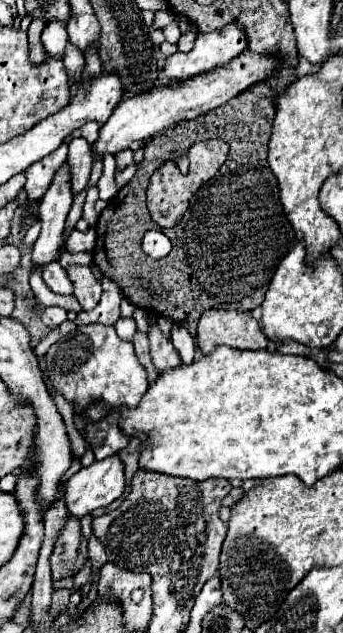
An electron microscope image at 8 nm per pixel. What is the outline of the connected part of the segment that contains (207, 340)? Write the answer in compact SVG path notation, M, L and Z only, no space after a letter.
M206 311L196 329L196 345L208 355L218 345L228 345L236 349L266 349L268 339L258 325L258 317L250 311Z

